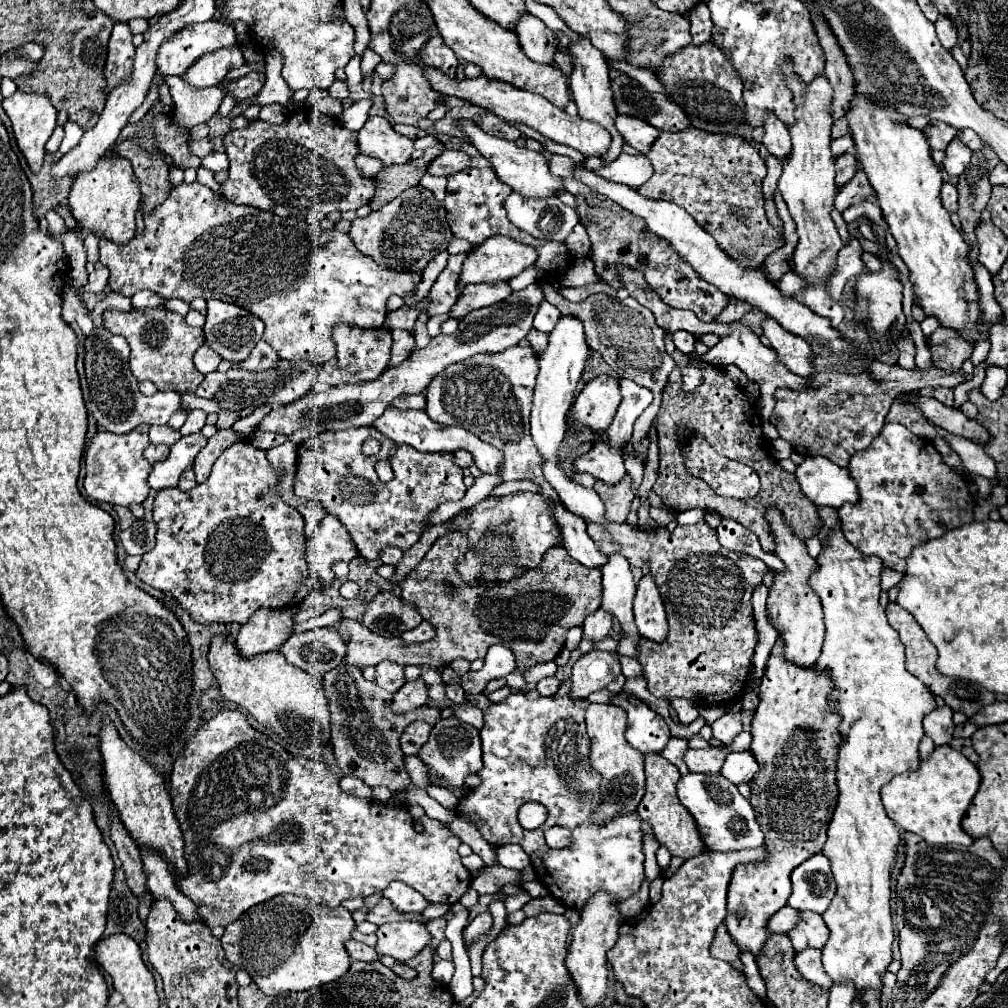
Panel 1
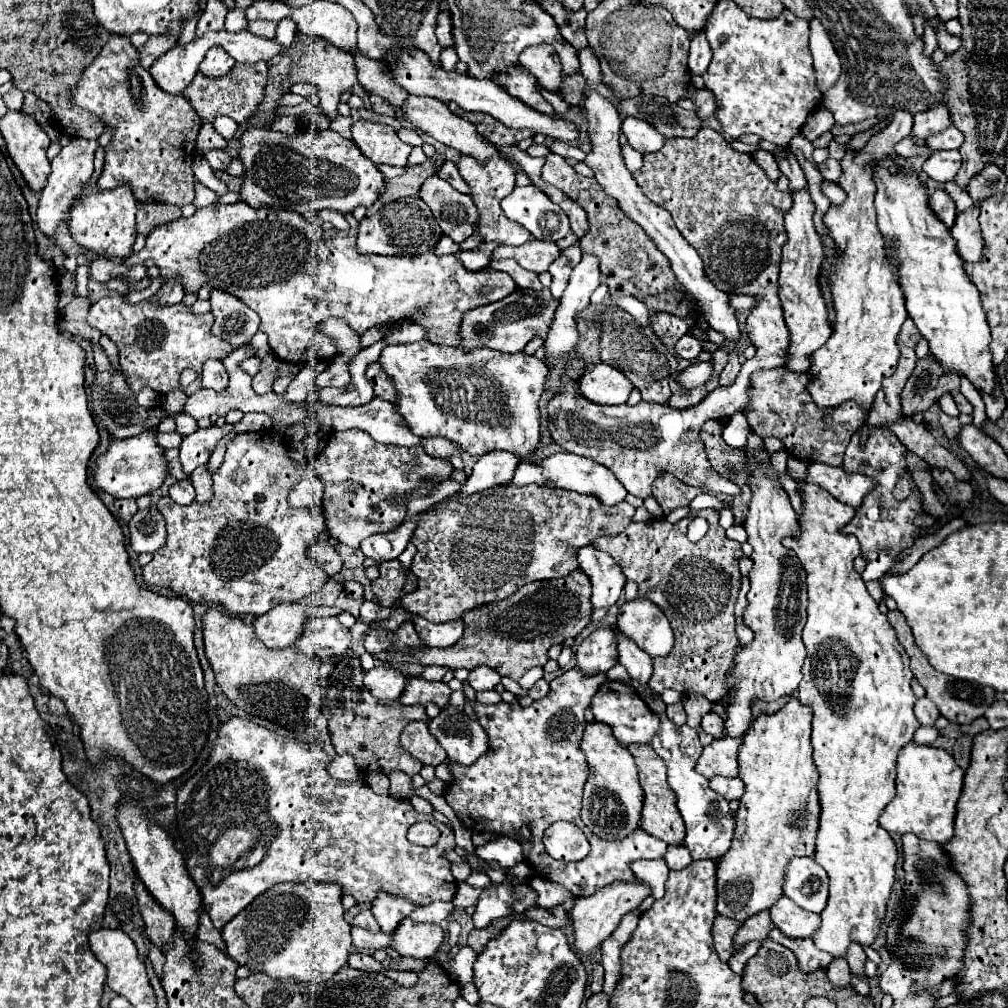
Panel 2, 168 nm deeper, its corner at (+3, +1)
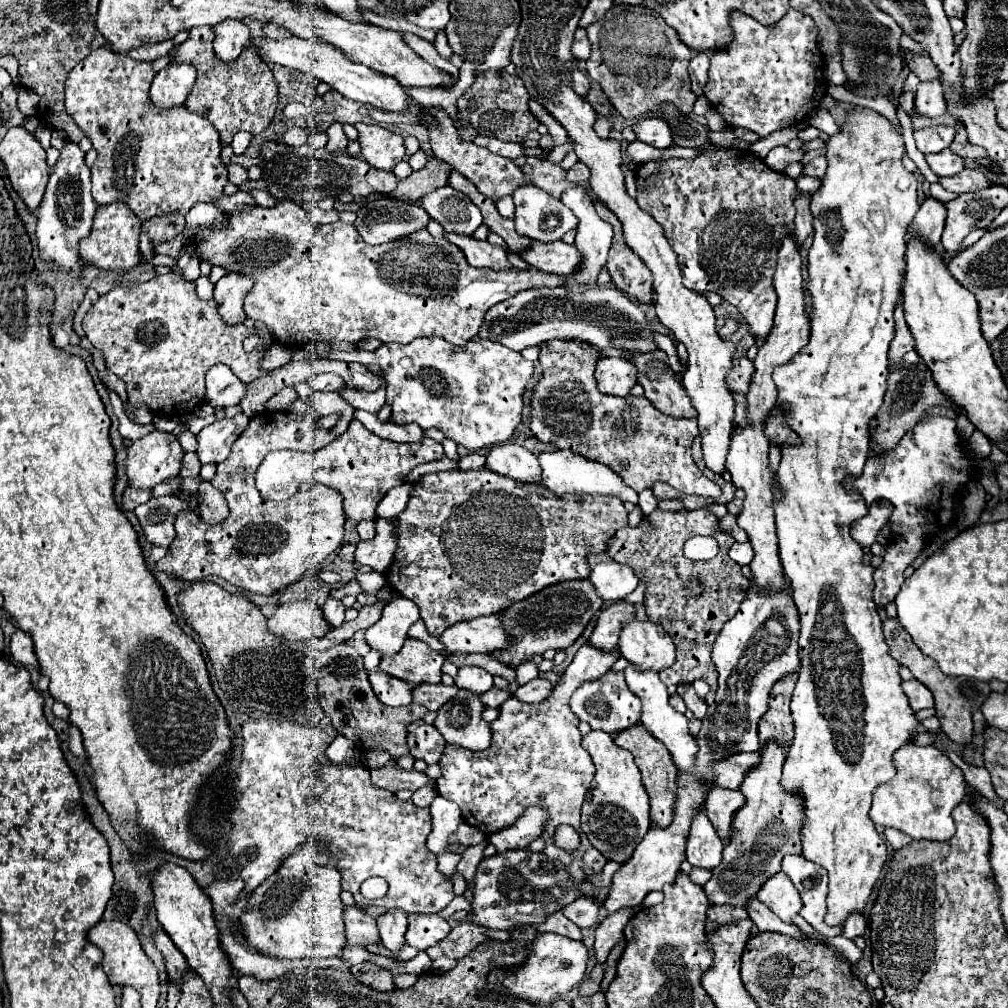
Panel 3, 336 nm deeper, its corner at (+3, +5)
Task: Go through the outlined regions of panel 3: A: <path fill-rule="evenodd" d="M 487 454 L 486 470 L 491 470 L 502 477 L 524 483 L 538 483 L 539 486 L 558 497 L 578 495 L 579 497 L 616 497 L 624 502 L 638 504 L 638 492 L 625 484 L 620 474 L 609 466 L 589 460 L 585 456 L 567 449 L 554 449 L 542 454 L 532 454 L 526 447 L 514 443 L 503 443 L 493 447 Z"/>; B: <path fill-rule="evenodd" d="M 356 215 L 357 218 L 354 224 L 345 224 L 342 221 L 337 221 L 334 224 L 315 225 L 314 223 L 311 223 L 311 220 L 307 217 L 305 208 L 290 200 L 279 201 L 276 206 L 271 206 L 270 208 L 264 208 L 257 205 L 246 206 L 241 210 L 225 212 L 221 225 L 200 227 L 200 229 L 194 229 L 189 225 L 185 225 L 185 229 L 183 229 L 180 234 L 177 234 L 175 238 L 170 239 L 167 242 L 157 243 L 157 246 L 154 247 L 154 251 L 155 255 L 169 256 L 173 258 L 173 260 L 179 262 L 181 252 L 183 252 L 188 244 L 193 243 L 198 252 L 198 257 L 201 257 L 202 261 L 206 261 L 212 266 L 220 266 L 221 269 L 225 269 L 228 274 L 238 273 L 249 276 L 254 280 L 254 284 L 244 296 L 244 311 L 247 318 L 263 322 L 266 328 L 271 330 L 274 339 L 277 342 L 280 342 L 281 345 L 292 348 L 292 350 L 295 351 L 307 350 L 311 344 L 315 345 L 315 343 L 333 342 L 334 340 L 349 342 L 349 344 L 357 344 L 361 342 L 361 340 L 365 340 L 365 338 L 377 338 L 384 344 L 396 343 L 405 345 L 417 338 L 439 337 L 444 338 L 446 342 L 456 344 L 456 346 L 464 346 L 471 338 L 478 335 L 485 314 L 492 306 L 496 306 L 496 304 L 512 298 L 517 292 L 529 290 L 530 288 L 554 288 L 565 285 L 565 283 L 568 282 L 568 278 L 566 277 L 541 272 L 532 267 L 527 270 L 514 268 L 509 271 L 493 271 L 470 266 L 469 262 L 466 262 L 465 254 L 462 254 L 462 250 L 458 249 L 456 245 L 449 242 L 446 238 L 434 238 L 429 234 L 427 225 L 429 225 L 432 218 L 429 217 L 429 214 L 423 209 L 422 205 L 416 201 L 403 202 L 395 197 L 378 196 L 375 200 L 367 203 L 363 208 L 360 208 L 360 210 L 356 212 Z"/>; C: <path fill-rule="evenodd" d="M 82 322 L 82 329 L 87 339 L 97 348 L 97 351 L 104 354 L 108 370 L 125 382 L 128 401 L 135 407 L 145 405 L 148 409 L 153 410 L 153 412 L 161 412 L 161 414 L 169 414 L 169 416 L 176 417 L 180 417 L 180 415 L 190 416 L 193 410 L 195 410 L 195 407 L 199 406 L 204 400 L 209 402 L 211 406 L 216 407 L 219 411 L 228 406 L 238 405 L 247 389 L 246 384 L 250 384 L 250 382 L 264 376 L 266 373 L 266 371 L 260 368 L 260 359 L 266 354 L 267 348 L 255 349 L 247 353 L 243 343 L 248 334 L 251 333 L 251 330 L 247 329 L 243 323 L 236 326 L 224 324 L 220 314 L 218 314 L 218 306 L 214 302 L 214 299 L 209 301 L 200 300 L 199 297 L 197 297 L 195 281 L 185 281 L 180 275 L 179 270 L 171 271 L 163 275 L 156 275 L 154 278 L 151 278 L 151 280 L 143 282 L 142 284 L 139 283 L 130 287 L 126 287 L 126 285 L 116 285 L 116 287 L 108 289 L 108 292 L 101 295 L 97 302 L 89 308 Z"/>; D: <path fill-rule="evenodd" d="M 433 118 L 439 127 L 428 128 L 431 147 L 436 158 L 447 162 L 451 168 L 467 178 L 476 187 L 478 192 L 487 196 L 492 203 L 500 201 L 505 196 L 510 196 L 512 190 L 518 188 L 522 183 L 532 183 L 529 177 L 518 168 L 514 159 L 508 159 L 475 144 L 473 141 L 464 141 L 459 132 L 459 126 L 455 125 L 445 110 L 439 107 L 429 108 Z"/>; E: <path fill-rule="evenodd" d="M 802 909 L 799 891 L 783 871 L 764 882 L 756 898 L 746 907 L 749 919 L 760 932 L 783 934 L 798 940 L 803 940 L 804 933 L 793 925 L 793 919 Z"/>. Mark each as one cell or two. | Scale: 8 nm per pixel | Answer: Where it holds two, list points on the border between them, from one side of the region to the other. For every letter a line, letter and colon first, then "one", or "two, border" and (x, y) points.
A: two, border (537, 455), (536, 459), (539, 467), (538, 482)
B: two, border (354, 224), (358, 234), (370, 245), (396, 240), (419, 229), (426, 229)
C: two, border (245, 385), (224, 363), (219, 362), (214, 364), (204, 375), (205, 399)
D: one
E: two, border (756, 896), (782, 921), (792, 924)

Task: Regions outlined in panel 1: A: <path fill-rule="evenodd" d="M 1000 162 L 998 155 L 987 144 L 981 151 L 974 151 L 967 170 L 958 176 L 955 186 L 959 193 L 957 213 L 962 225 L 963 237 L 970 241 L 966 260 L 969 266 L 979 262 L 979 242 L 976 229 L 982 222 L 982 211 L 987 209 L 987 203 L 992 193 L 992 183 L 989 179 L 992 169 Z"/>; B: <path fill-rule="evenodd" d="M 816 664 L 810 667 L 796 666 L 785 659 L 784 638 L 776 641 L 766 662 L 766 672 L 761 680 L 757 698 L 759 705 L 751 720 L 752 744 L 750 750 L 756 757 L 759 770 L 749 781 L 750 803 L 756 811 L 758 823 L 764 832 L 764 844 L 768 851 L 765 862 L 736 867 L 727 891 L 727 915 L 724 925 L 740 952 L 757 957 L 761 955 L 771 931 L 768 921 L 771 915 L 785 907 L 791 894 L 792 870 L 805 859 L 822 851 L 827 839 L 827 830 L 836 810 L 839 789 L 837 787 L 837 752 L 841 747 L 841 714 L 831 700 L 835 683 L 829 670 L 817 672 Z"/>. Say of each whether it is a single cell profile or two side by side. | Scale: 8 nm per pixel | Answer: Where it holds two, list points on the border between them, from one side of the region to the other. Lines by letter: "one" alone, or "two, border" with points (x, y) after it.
A: one
B: one

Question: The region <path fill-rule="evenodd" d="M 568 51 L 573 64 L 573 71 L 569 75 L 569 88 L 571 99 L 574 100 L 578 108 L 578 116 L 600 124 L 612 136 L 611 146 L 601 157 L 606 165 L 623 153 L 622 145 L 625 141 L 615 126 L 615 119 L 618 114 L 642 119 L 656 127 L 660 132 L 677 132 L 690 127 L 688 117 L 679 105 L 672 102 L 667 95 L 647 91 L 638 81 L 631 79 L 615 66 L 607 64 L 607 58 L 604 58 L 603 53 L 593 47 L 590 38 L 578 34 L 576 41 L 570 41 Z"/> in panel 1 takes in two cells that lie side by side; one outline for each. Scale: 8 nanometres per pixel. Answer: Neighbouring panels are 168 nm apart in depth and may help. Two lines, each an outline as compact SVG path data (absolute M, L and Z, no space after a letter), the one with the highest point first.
M578 34L576 41L570 41L568 51L573 64L573 71L569 75L569 88L571 99L574 100L578 108L578 116L582 119L587 119L587 121L600 124L612 136L611 146L609 146L608 151L601 157L607 165L623 153L622 145L625 143L624 138L621 137L615 126L615 119L619 113L616 110L611 91L611 79L609 77L610 65L607 64L607 58L604 58L603 53L593 47L590 38L585 38L584 35Z
M609 66L611 91L619 114L630 115L653 125L660 132L677 132L690 127L686 113L667 95L647 91L615 66Z

